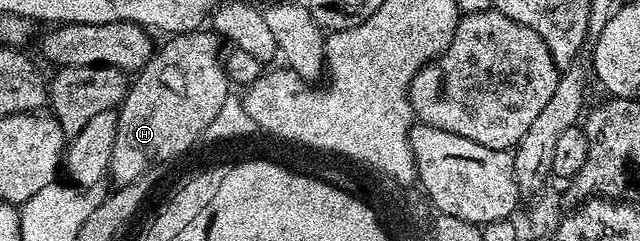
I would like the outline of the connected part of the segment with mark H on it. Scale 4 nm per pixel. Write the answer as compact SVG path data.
M200 29L197 31L187 31L184 35L173 35L166 40L168 43L163 48L156 50L152 54L151 60L148 61L143 68L130 80L127 95L123 98L121 106L118 108L119 121L117 123L117 141L113 141L113 157L111 158L111 165L109 168L109 179L112 179L115 185L129 184L131 181L141 176L143 171L148 167L156 165L167 165L170 159L175 159L178 155L183 155L201 136L206 132L207 126L214 121L223 106L229 103L227 98L227 87L229 88L229 80L227 78L227 69L224 60L221 58L221 51L219 55L219 43L221 39L214 30Z

